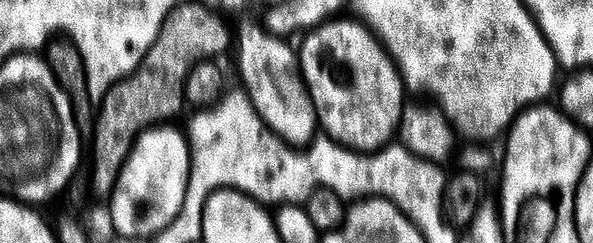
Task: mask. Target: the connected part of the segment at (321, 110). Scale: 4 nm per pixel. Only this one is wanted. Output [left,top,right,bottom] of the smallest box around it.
[298,19,406,154]

